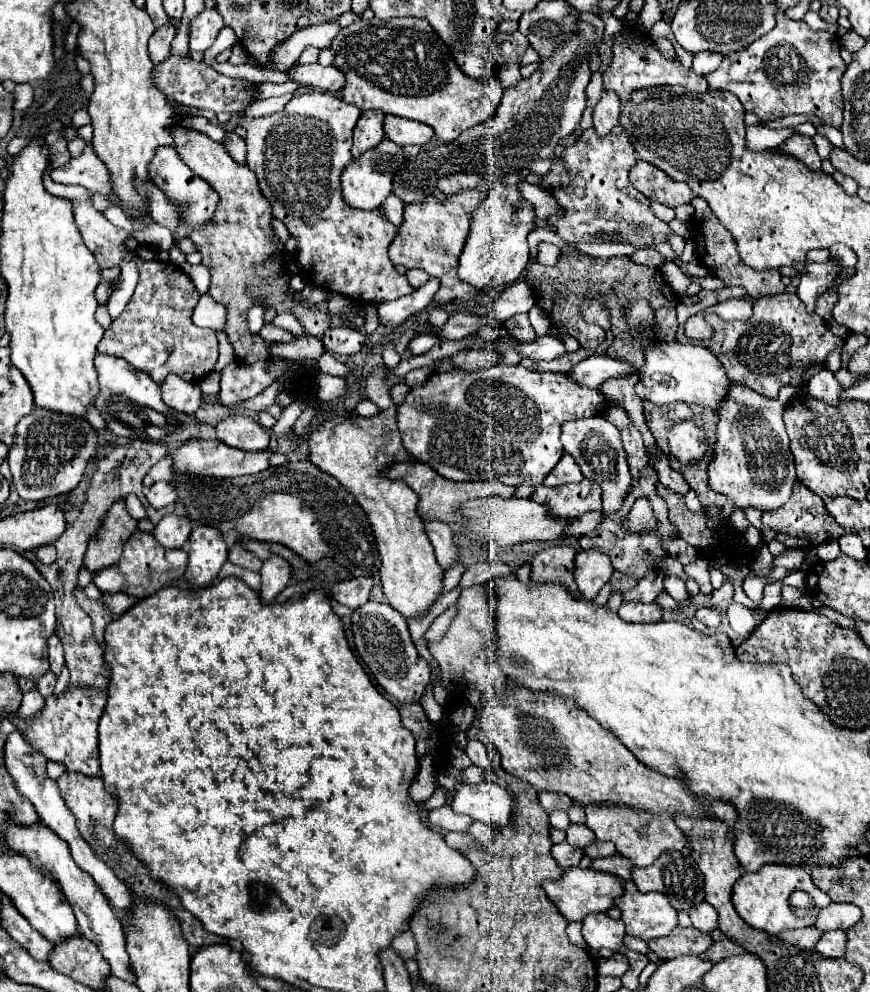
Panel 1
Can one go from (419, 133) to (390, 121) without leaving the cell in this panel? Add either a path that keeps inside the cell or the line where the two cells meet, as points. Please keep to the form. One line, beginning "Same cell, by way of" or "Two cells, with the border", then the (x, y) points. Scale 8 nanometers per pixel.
Same cell, by way of (411, 132)

